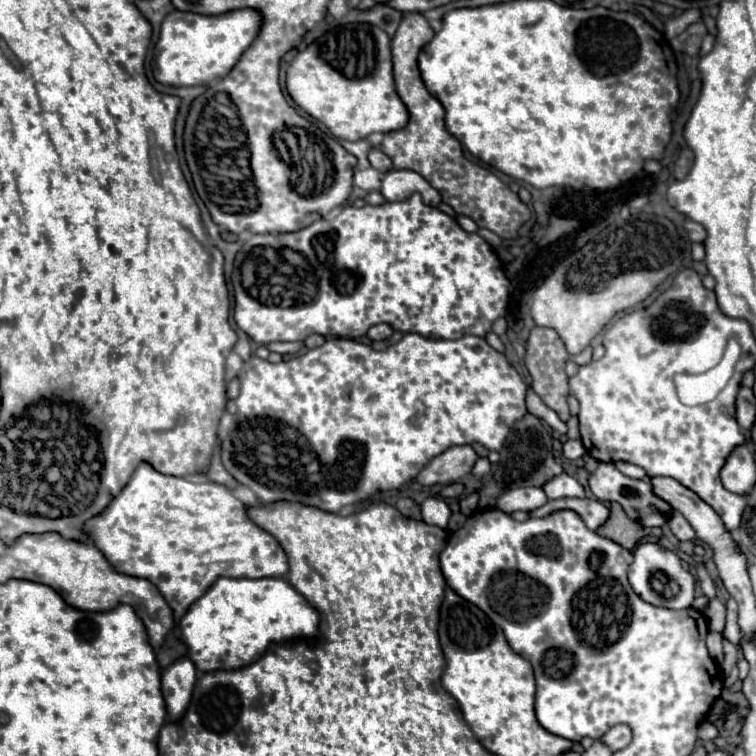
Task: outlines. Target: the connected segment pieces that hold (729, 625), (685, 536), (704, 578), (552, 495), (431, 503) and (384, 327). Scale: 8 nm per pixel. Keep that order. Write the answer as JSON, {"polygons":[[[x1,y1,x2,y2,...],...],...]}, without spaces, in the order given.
{"polygons":[[[729,599,729,601,727,601,727,623,725,623,725,629,723,629,723,637,725,637,729,643,735,643,735,645,741,641,741,629,739,629,737,617,739,617,737,603,735,603,733,599]],[[671,511,667,517,667,527,673,531,673,535,679,541,693,541,697,535,693,531,693,527,687,523,687,519,679,513,679,511]],[[702,568,699,569,696,573,698,585,701,587,702,592,710,600,716,596,716,587,707,571]],[[561,473,559,477,553,477,551,481,547,481,543,487,545,495,549,499,565,499,565,497,585,497,585,489,583,485,579,485,579,481,567,473]],[[427,497,421,503,421,511,423,511,423,521,427,525,437,525,441,529,447,529,447,523,449,523,449,517,451,517,451,509,447,507,447,503,443,499]],[[387,323,373,325,373,327,369,329,369,333,367,333,367,337,373,339,373,341,383,341,383,339,389,339,391,335,393,335,393,329,391,329,391,325,387,325]]]}

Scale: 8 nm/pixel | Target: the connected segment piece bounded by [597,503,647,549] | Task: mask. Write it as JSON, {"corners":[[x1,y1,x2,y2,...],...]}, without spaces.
{"corners":[[611,503,611,515,597,529,597,533,601,537,607,537,607,539,623,545,625,549,633,549,637,545,637,541,641,541,647,535,647,529,639,521,629,519,619,503]]}

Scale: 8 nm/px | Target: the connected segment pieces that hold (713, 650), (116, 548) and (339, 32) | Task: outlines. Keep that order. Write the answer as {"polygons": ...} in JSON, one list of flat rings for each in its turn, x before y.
{"polygons":[[[709,631,709,635,707,635,707,651,709,651,713,661,717,661,717,663,723,661,723,637,719,633]],[[141,463,135,469,131,481,101,515,87,521,85,531,119,573,149,579,171,605,175,621,181,619,187,605,197,601,217,577,257,579,285,577,289,573,289,561,281,545,247,515,247,505,241,503,229,487,213,481,195,483,183,477,163,475,147,463]],[[369,23,337,25,301,49,287,69,287,91,337,139,357,141,371,133,399,131,409,121,407,107,393,85,389,35]]]}

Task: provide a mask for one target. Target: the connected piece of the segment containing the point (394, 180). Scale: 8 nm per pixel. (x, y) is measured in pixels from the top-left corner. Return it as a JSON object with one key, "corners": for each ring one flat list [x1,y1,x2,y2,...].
{"corners":[[391,169,385,173,381,181,381,193,387,201,403,201,411,193,419,193,425,205,437,207,441,203,441,195,437,189,429,185,419,173,405,171,405,169]]}

